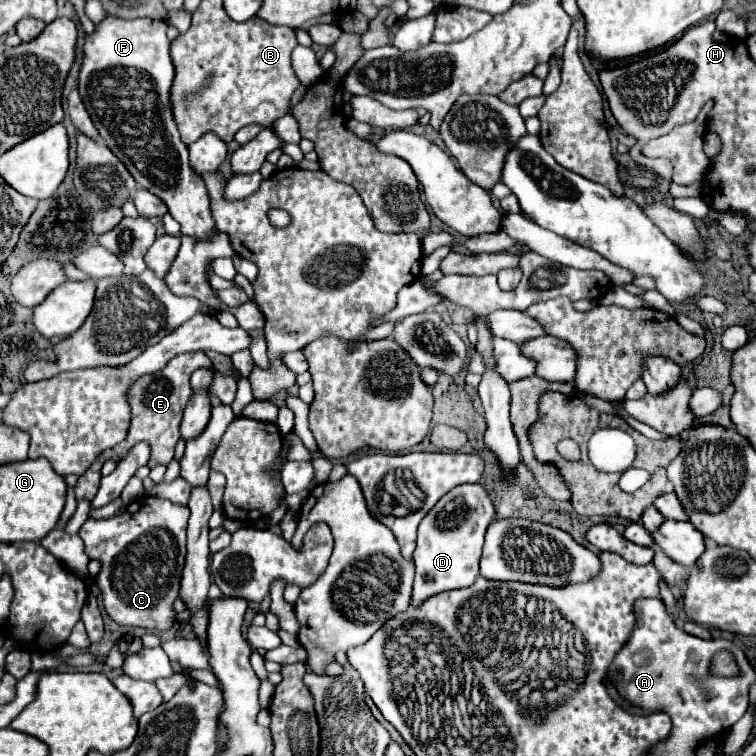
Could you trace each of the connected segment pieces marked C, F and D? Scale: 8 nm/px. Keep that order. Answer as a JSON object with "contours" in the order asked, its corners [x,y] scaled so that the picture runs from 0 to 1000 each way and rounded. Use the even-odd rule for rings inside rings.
{"contours":[[[[189,656],[149,685],[115,688],[107,696],[104,709],[112,717],[112,730],[118,738],[134,743],[126,772],[136,786],[136,802],[157,828],[194,833],[229,831],[234,815],[229,796],[237,791],[239,754],[245,749],[247,688],[250,672],[231,669],[208,656]]],[[[152,21],[136,24],[136,29],[126,34],[126,42],[112,48],[110,82],[104,95],[104,124],[139,193],[168,220],[181,243],[197,251],[200,257],[210,259],[221,270],[224,283],[239,296],[242,310],[274,315],[282,310],[279,304],[284,294],[276,278],[276,259],[271,251],[271,241],[263,230],[255,230],[255,222],[250,220],[247,193],[239,190],[239,177],[229,156],[224,119],[229,114],[231,87],[226,82],[224,63],[226,56],[221,50],[218,26],[202,26],[202,24],[160,26]]],[[[610,640],[591,651],[557,688],[552,704],[549,725],[549,772],[546,796],[560,796],[562,791],[623,775],[634,762],[634,738],[639,709],[652,690],[655,675],[636,640]]]]}

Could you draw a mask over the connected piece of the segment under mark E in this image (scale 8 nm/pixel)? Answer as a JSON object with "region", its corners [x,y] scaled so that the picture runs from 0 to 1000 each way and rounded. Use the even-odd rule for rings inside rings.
{"region":[[[250,466],[250,468],[237,468],[234,474],[229,474],[226,479],[221,479],[221,484],[216,489],[208,489],[202,495],[192,495],[187,503],[181,503],[173,513],[171,513],[171,532],[173,532],[173,563],[168,569],[168,579],[163,585],[157,585],[152,593],[139,595],[134,603],[128,603],[128,611],[123,616],[118,616],[118,622],[112,627],[104,630],[102,643],[99,643],[99,653],[102,661],[104,659],[115,659],[120,661],[128,653],[131,646],[131,635],[134,635],[134,616],[142,608],[157,608],[163,606],[176,587],[181,585],[194,585],[200,593],[200,606],[197,606],[197,619],[208,616],[208,614],[224,614],[229,608],[229,598],[231,598],[231,587],[237,582],[237,561],[242,553],[242,542],[250,532],[250,524],[255,521],[255,513],[250,508],[250,497],[255,495],[255,489],[266,487],[266,484],[279,484],[279,474],[271,466]]]}

